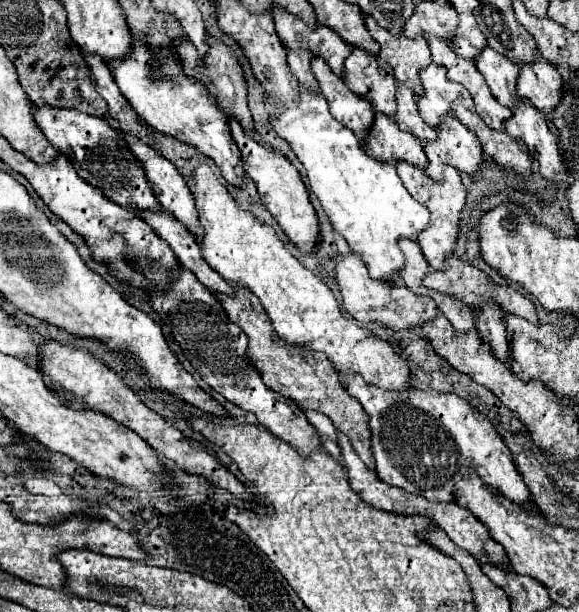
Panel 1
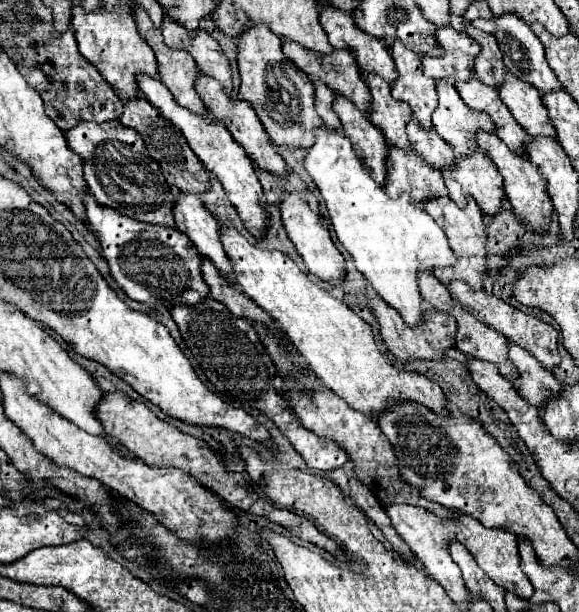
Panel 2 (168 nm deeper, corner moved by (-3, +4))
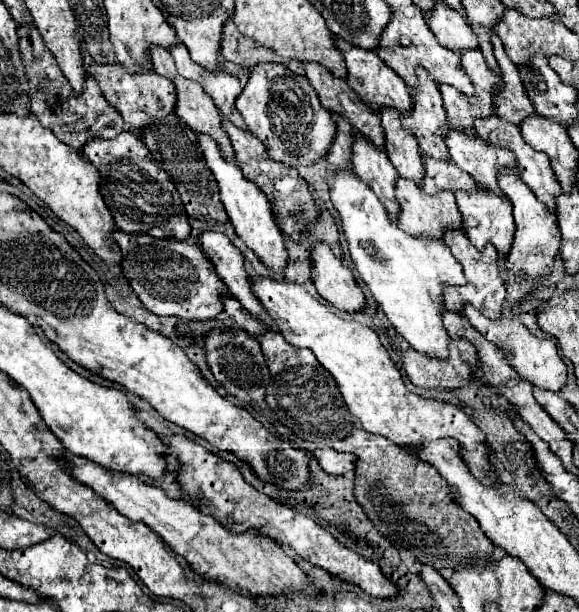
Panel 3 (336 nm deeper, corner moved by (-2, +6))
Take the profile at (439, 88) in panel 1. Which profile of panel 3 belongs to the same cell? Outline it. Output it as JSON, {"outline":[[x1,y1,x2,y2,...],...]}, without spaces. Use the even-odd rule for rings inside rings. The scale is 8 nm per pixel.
{"outline":[[448,129,446,145,452,161,462,171,466,171,480,187,488,189,498,197,504,197,504,193,498,187,498,173,500,169,518,171,516,157,512,151,496,149,480,137,470,139,464,133,456,133,456,129]]}

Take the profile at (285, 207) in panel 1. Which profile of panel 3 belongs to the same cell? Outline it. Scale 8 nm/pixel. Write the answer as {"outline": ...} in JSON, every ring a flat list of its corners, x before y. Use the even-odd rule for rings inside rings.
{"outline":[[320,245,314,249,312,269,316,273,312,275,312,281,322,299,326,299,340,311,364,311,366,297,362,289,358,287,352,271,346,265,342,265,342,259,338,259,330,247]]}

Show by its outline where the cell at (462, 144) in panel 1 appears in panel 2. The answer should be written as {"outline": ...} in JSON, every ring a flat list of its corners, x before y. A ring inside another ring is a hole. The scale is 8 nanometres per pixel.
{"outline":[[475,147,467,155,457,155,455,165,453,167,445,167,441,173,443,173,445,185,449,189,449,197,455,203,463,203,465,195,473,195,475,201,477,201,477,205,481,207,481,211,485,211,489,215,493,215,493,213,499,211,501,197,505,195,505,191,503,191,503,179,499,175,497,167,491,163,489,155,481,147]]}

